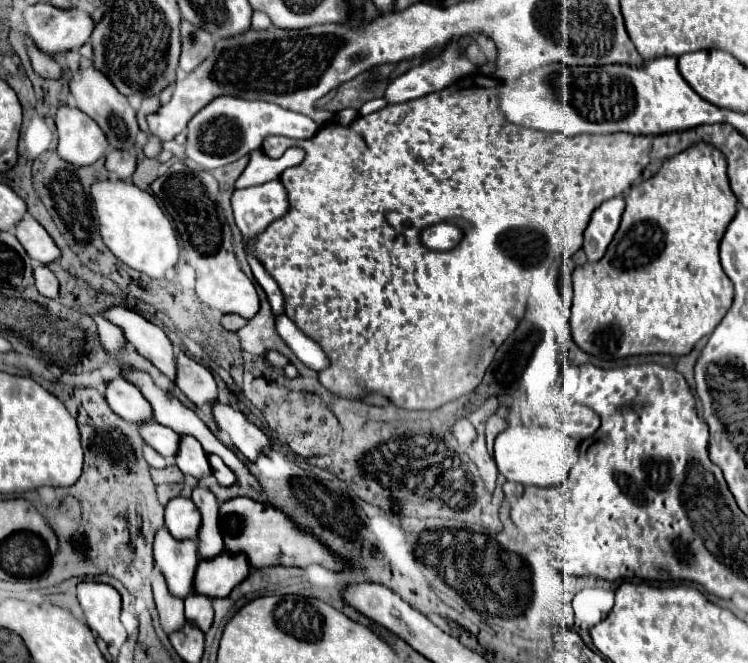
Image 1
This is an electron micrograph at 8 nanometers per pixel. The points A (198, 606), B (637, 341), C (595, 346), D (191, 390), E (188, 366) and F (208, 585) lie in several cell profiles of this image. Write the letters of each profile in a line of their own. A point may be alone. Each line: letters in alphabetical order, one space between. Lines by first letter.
A
B C
D E
F

